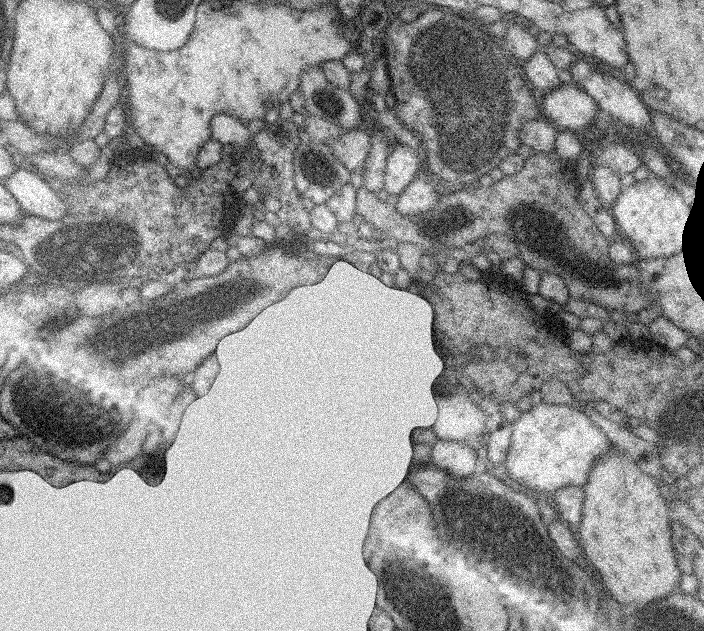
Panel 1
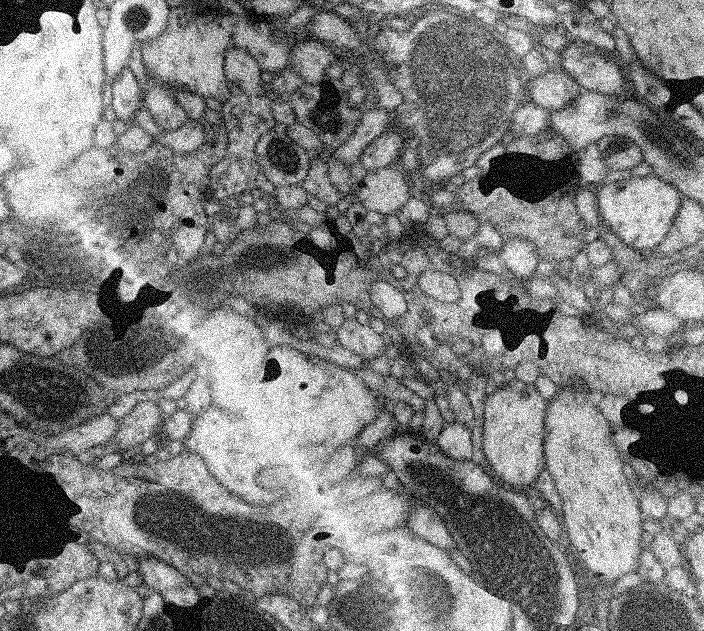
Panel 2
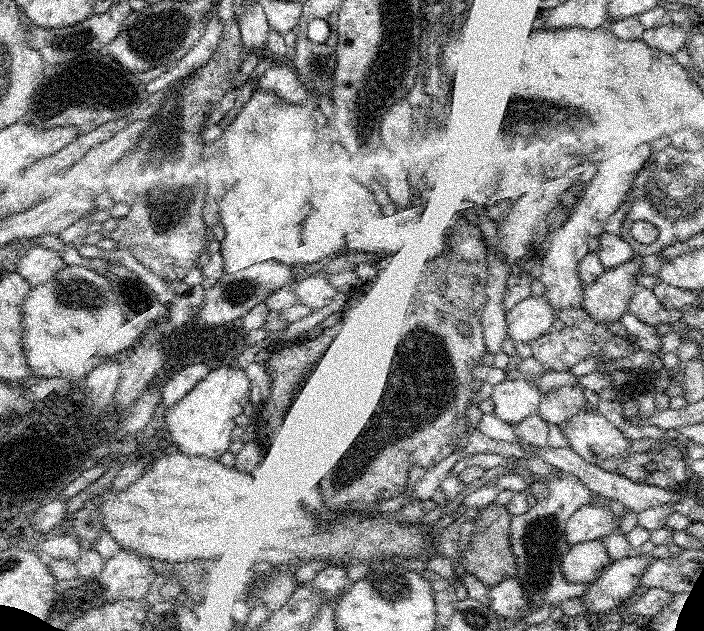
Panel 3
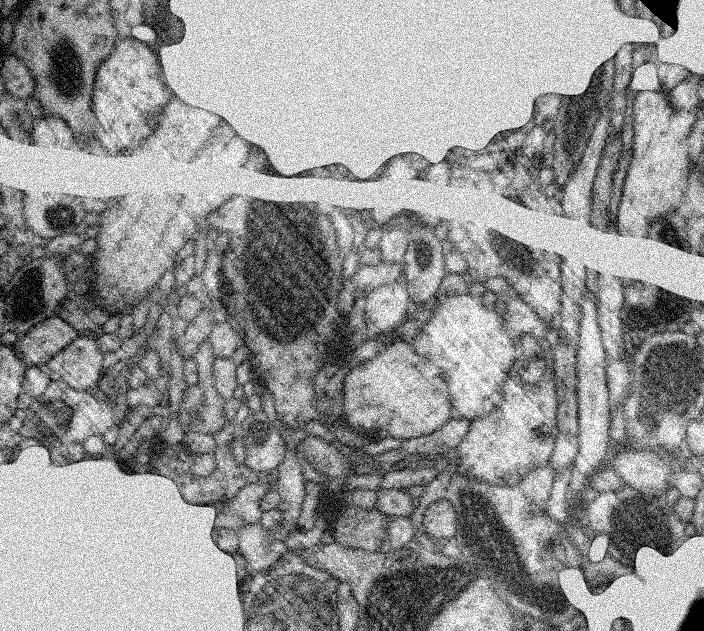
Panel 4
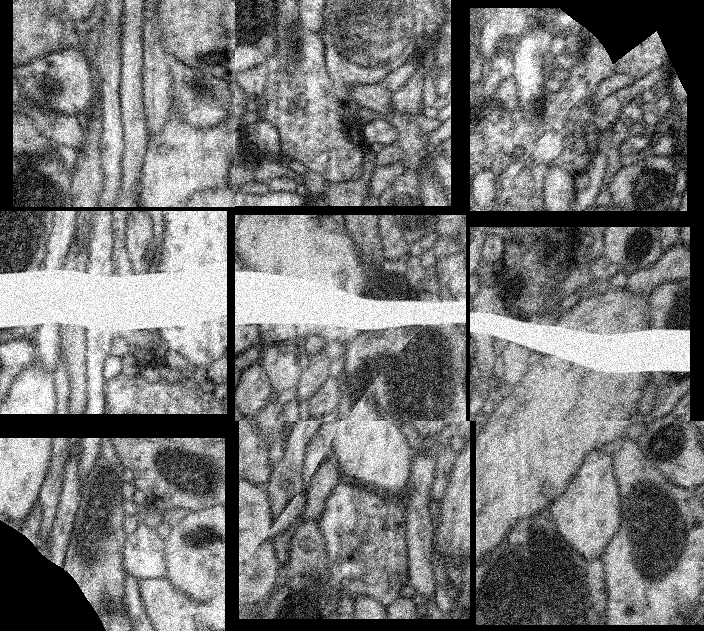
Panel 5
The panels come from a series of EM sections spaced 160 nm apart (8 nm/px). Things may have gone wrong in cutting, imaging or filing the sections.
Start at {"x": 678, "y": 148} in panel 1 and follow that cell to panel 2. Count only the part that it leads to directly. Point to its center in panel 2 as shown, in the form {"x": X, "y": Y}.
{"x": 649, "y": 86}

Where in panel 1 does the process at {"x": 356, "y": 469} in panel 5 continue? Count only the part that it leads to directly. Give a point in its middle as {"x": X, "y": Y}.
{"x": 553, "y": 446}

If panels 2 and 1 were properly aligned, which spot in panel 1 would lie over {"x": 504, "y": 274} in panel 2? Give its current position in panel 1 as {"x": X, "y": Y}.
{"x": 533, "y": 284}

